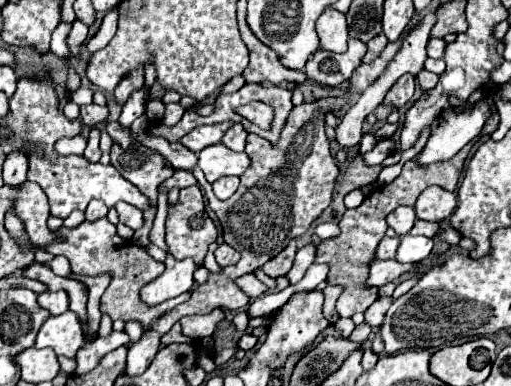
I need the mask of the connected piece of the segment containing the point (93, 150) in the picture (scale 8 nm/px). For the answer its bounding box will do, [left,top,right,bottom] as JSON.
[83,127,101,163]

